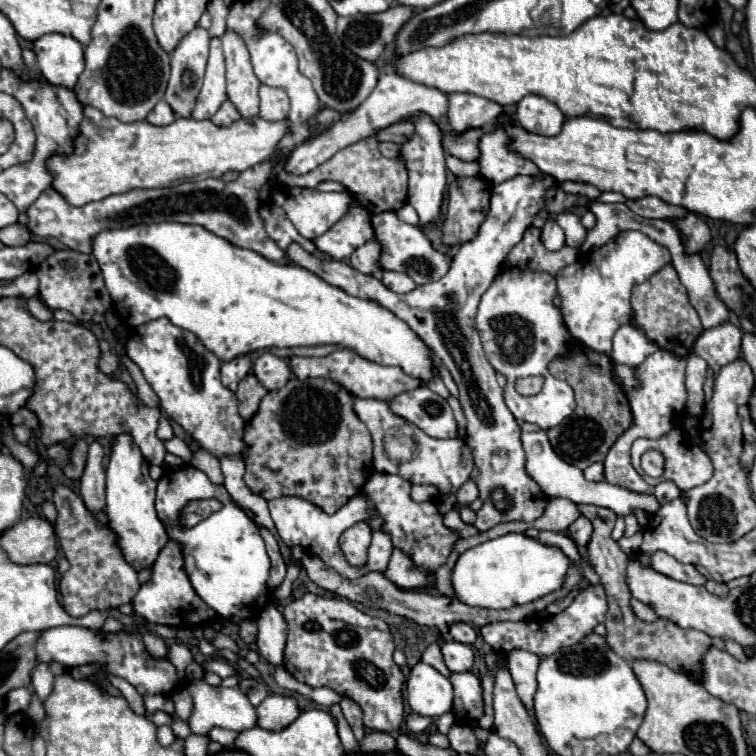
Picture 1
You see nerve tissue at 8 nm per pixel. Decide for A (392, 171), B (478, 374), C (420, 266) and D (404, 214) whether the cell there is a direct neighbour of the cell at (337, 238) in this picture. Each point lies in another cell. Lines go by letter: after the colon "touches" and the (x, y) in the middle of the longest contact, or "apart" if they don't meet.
A: touches (363, 208)
B: touches (335, 259)
C: touches (372, 225)
D: apart

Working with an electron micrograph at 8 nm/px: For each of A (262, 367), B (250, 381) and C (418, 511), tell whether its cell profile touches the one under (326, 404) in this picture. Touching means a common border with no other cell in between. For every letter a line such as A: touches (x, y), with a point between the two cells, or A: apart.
A: touches (282, 386)
B: touches (258, 407)
C: touches (366, 481)

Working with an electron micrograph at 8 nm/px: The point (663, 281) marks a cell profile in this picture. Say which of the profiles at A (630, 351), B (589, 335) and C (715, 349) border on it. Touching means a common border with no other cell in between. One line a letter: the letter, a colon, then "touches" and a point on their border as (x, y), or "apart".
A: touches (646, 334)
B: touches (641, 283)
C: touches (695, 339)

